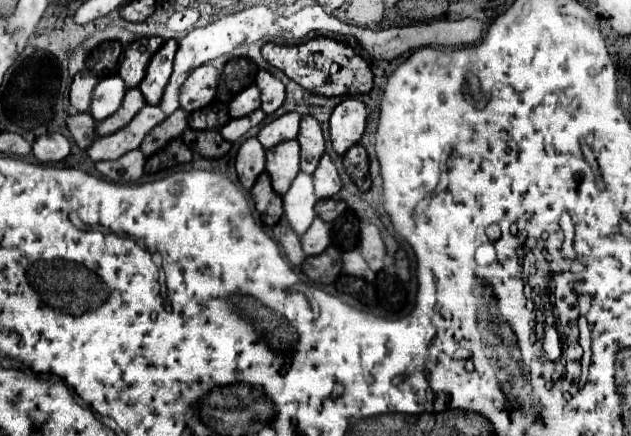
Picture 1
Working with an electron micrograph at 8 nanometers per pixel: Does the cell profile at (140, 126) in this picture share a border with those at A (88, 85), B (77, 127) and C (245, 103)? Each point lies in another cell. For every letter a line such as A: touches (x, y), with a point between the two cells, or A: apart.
A: apart
B: touches (92, 144)
C: apart

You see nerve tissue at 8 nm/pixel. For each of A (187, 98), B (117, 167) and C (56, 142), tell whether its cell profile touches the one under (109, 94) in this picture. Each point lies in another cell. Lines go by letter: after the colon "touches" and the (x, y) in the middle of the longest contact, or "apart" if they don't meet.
A: apart
B: apart
C: apart

